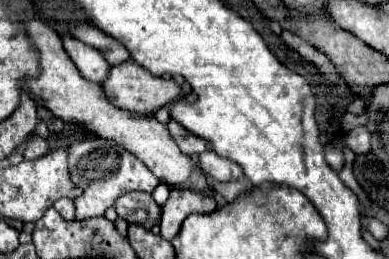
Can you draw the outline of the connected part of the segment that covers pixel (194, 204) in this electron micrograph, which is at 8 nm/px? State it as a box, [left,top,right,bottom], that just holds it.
[159,188,217,240]

